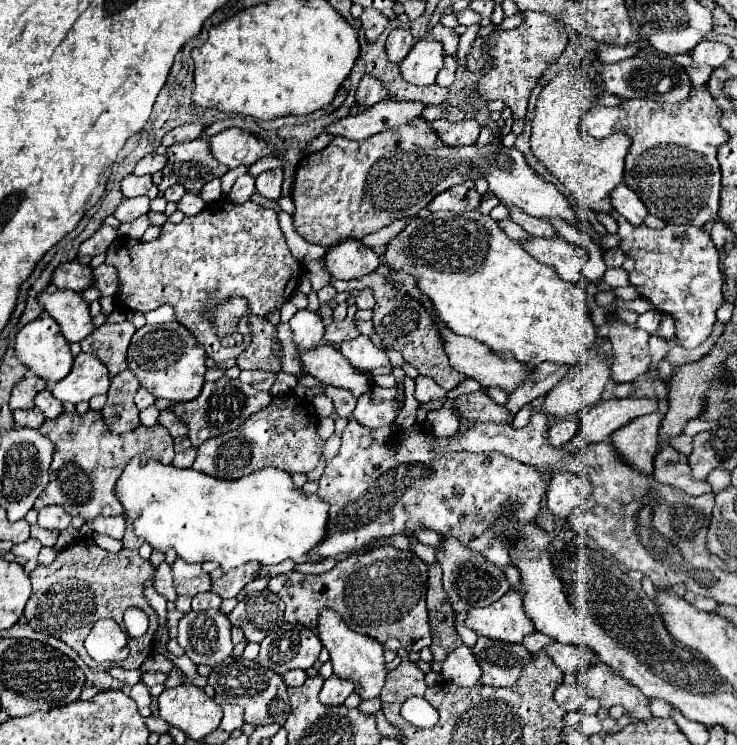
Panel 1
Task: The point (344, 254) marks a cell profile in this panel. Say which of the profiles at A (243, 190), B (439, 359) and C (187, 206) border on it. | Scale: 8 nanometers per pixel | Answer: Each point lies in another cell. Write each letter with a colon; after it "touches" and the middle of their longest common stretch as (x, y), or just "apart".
A: apart
B: touches (356, 278)
C: apart

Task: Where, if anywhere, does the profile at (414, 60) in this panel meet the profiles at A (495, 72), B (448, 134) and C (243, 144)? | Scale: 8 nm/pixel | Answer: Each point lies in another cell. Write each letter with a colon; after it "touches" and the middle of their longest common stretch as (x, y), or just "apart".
A: apart
B: apart
C: apart

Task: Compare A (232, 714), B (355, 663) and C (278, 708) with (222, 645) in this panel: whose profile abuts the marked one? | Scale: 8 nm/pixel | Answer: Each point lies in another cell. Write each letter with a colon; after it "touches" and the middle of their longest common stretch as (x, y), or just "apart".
A: apart
B: apart
C: touches (223, 661)

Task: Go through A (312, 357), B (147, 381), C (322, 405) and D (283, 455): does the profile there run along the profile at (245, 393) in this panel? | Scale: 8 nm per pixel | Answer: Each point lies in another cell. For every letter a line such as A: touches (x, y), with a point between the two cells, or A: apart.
A: apart
B: touches (192, 398)
C: apart
D: touches (238, 426)

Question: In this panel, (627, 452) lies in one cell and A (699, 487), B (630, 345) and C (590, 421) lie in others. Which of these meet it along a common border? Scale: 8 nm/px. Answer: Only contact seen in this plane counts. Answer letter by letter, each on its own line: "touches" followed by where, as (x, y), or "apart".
A: touches (654, 460)
B: apart
C: touches (632, 420)

